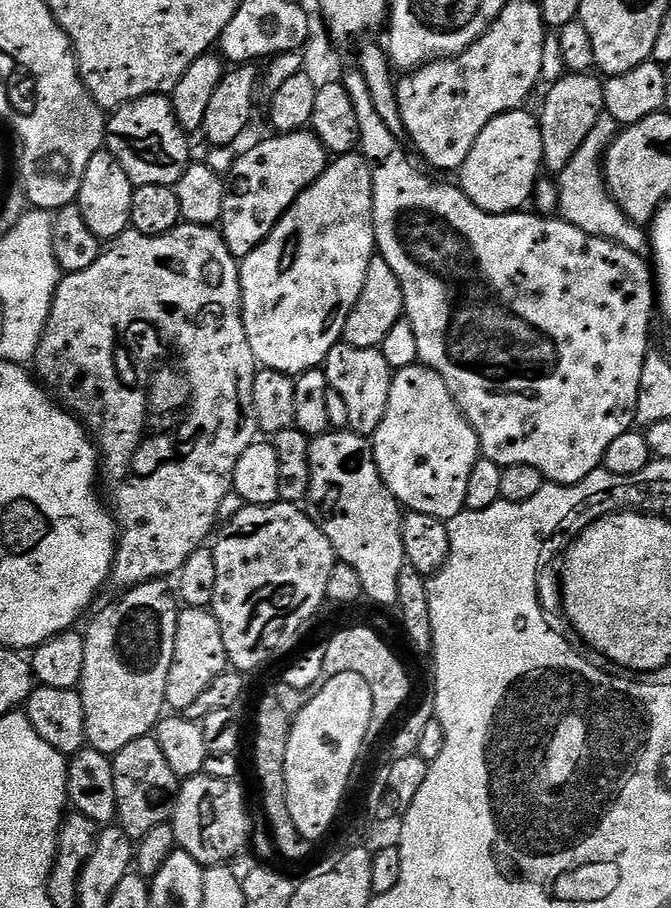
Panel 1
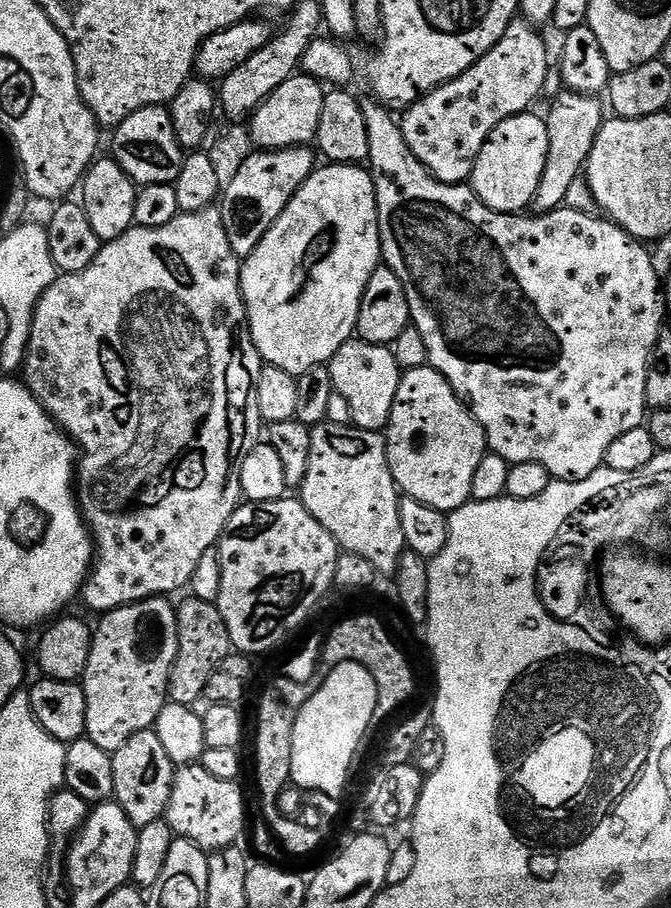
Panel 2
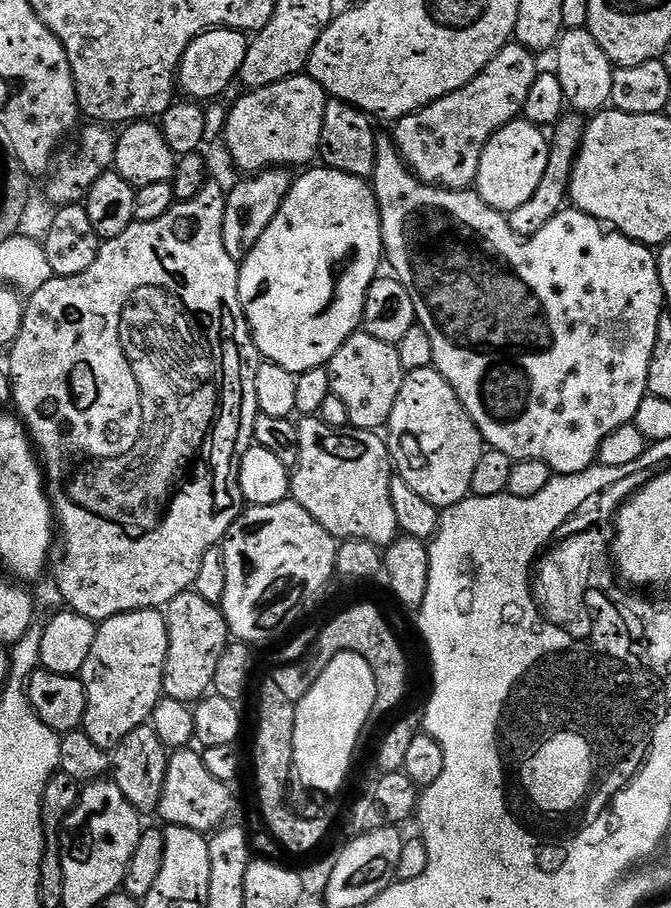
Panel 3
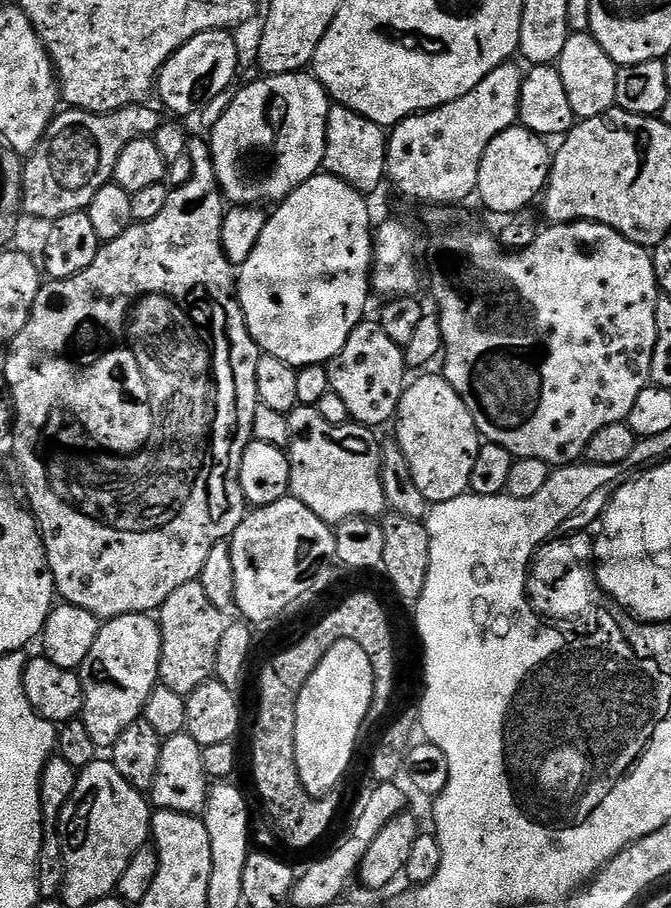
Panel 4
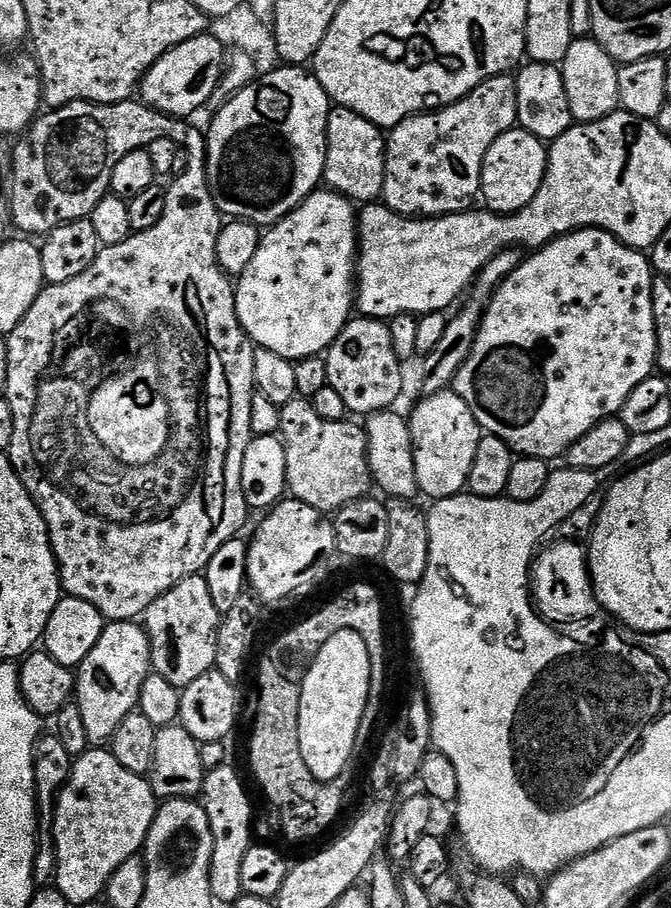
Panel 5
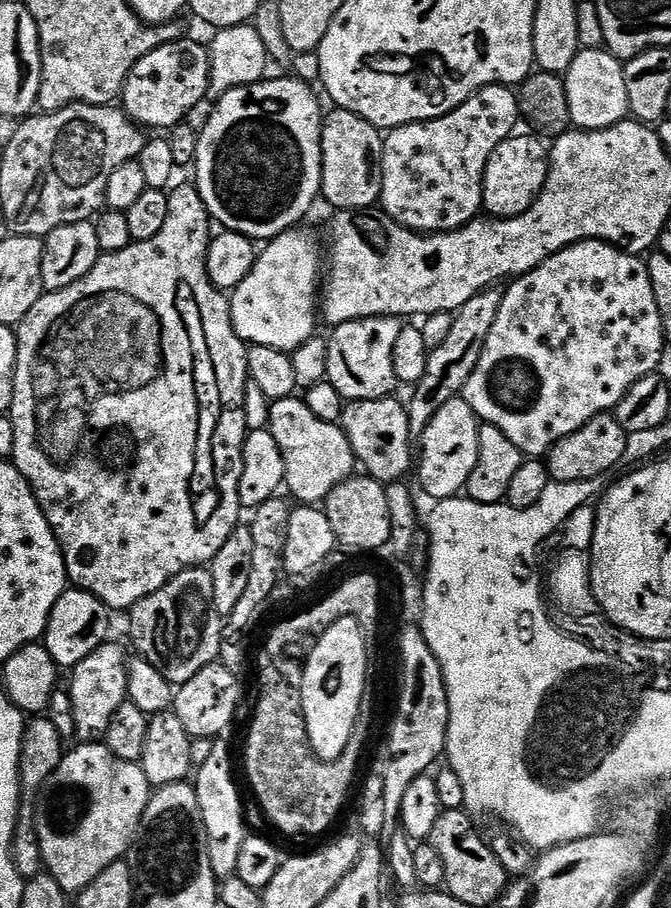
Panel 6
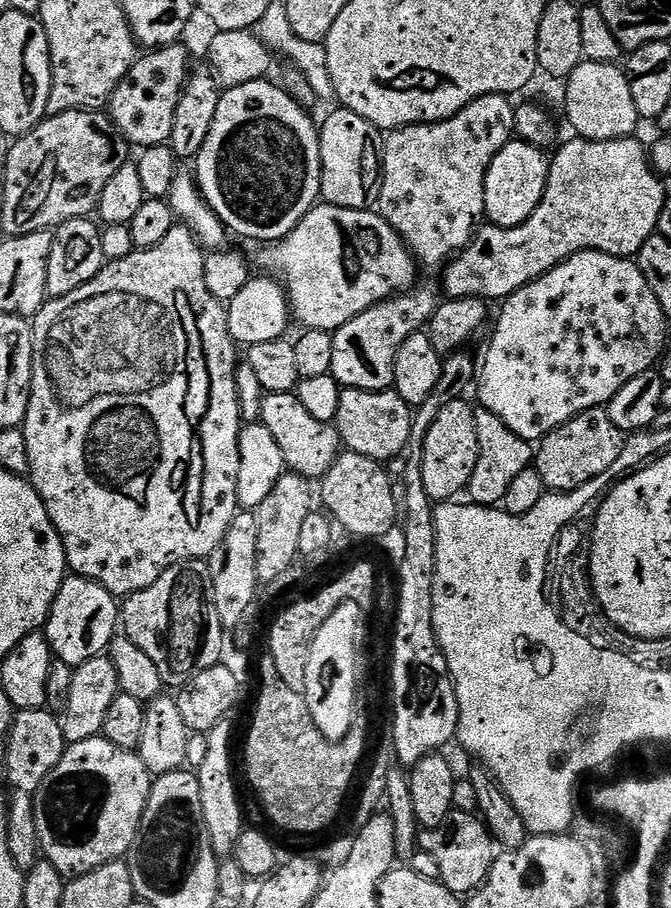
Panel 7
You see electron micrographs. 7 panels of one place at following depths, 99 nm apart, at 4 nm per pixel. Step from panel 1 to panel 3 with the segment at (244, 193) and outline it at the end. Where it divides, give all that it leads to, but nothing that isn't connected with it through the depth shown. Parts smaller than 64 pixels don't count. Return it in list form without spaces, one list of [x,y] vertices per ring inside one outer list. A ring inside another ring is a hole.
[[[266,168],[263,172],[249,175],[236,184],[232,192],[227,193],[224,201],[224,233],[222,242],[226,242],[226,254],[238,262],[243,262],[254,250],[258,238],[270,226],[274,214],[292,189],[293,177],[282,168]]]

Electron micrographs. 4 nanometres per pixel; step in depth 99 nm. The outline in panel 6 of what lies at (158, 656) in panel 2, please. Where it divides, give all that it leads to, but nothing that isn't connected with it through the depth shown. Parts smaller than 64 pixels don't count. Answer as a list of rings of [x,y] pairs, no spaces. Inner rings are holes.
[[[105,642],[94,650],[82,662],[71,669],[72,684],[70,683],[70,695],[72,697],[72,709],[74,710],[74,722],[76,723],[76,740],[80,742],[92,742],[98,734],[103,734],[110,726],[110,718],[128,700],[128,662],[129,653],[124,653],[120,644]]]

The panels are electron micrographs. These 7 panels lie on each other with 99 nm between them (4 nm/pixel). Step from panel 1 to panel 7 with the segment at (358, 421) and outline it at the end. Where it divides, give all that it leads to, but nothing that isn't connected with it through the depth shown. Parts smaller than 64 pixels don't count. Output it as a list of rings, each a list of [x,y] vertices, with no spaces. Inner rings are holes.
[[[420,287],[393,295],[391,300],[383,300],[334,333],[334,362],[330,374],[341,389],[383,392],[395,385],[394,366],[402,342],[406,342],[410,334],[421,331],[436,312],[438,297],[435,290]]]

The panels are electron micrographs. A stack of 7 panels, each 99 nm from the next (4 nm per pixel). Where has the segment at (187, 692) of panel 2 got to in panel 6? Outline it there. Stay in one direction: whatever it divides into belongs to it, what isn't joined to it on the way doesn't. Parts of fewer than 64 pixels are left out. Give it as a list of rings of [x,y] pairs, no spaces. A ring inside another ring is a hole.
[[[207,567],[188,568],[179,572],[162,590],[154,590],[142,602],[138,602],[127,613],[128,632],[132,635],[132,644],[139,655],[150,666],[154,666],[174,686],[190,682],[198,670],[217,663],[220,659],[220,629],[222,617],[214,610],[214,578]]]

